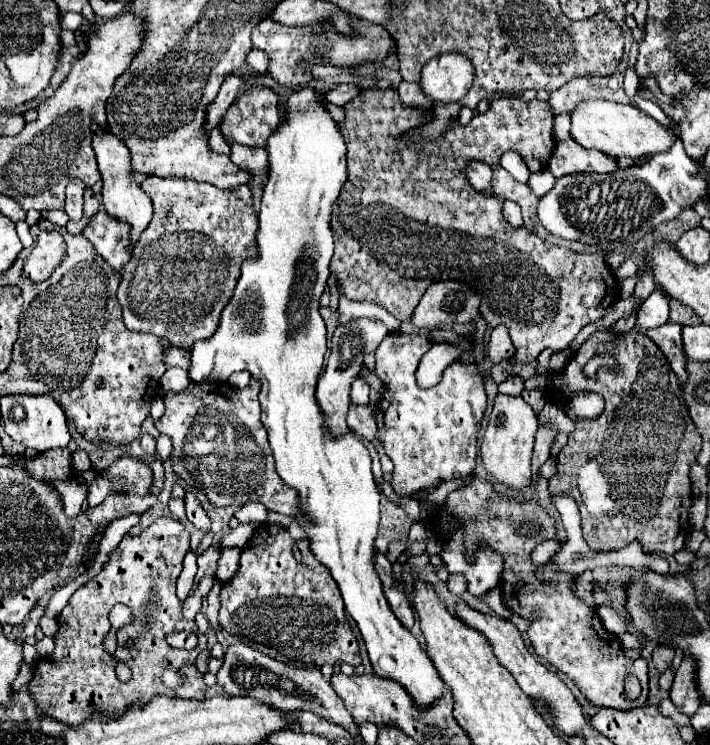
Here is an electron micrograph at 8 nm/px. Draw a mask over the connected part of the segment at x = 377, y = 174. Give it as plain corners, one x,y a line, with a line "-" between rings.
366,89
358,95
358,99
352,99
346,107
344,107
344,113
346,113
346,119
342,123
338,123
340,131
342,131
342,137
344,137
344,143
346,143
346,161
348,161
348,179
346,183
342,185
342,191
340,191
340,197
336,199
334,203
334,215
332,215
332,221
330,221
330,227
332,227
332,233
334,233
334,257
332,257
332,263
330,263
330,269
336,273
336,285
342,285
342,291
348,299
354,299
354,301
374,301
378,305
382,305
388,313
392,313
396,319
400,321
408,321
412,317
412,311
414,307
418,305
418,301
422,299
422,295
426,293
426,289
430,287
430,283
434,281
440,281
440,279
460,279
460,281
466,281
470,283
476,293
482,297
482,303
480,303
480,315
482,319
496,327
496,325
506,325
508,331
510,331
510,337
512,337
512,343
516,347
516,355
512,357
514,361
534,361
538,357
538,353
542,349
552,349
552,351
562,351
570,345
570,341
578,335
578,331
604,317
606,309
610,305
614,305
620,295
618,295
618,283
616,283
616,277
610,273
610,269
606,267
606,261
602,255
584,255
584,253
574,253
566,247
558,247
558,245
552,245
548,241
542,241
536,233
528,231
526,227
512,227
504,217
502,217
502,199
496,197
496,195
484,195
484,193
478,193
474,191
474,187
470,187
470,181
466,179
466,163
468,161
474,161
474,159
500,159
504,151
516,151
524,163
531,172
542,171
552,155
552,149
554,149
554,139
552,139
552,119
554,115
550,113
548,109
548,103
544,101
524,101
520,97
512,97
512,99
494,99
490,103
490,109
488,113
476,113
472,117
472,121
468,125
460,125
458,123
458,117
454,117
448,125
448,131
442,133
438,139
420,139
420,141
408,141
404,143
402,141
402,135
412,131
412,129
418,129
426,123
430,123
434,119
434,113
428,111
428,113
422,113
420,109
416,107
408,107
400,101
398,97
398,91
396,89

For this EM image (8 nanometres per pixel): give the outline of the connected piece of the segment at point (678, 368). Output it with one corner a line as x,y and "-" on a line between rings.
664,323
662,327
646,331
646,335
662,349
662,353
670,361
672,371
678,375
680,385
684,387
684,383
688,379
688,371
686,371
688,359
686,359
686,353
682,351
682,325
680,323

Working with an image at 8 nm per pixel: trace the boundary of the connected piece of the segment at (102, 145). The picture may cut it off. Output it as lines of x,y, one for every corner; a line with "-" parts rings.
92,123
92,147
98,159
98,169
102,175
102,203
104,209
108,211
108,215
122,219
126,223
132,225
130,231
130,241
136,243
140,233
148,227
150,219
152,219
152,201
150,197
142,191
142,187
132,179
132,167
130,167
130,151
128,147
122,143
122,139
118,139
116,135
112,135
108,129
100,129
96,123

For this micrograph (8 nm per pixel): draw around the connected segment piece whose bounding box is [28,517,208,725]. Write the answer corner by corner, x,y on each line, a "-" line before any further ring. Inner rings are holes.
160,517
138,537
126,535
122,539
102,571
88,585
80,587
58,615
54,653
40,657
32,667
34,677
28,683
28,693
32,695
40,713
74,725
90,717
92,711
100,709
102,713
106,711
110,715
118,715
130,703
146,703
154,695
204,699
206,685
202,679
204,675
196,669
196,657
208,645
208,641
206,635
198,633
196,623
184,619
182,601
176,597
176,579
188,551
190,533
186,531
184,523
172,517
-
116,603
126,605
134,619
124,629
118,629
116,655
108,655
102,647
102,639
112,629
108,615
-
178,631
198,633
198,645
190,651
170,647
166,637
-
128,641
134,641
130,649
126,647
-
116,661
130,665
132,679
128,683
122,683
116,677
-
166,667
174,667
186,675
182,687
168,689
160,681

